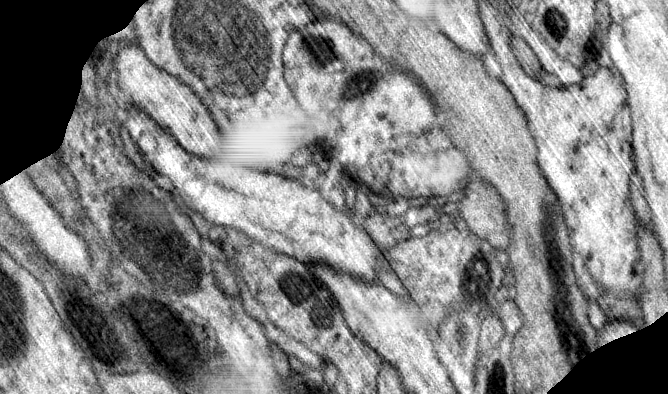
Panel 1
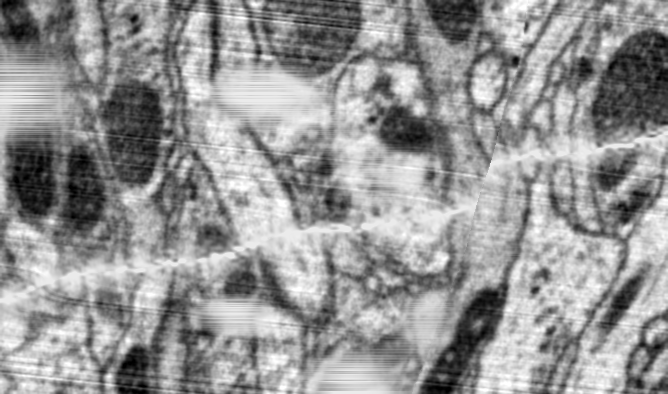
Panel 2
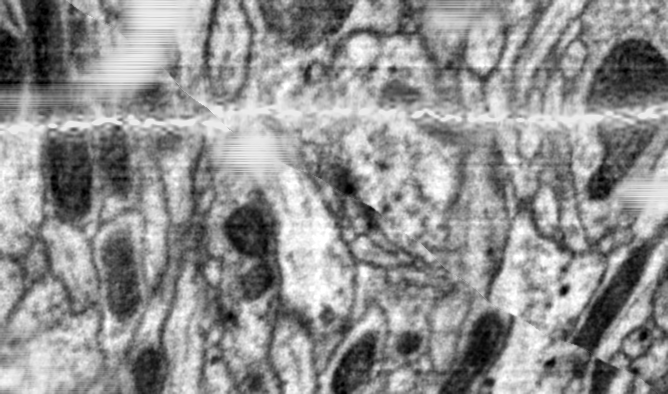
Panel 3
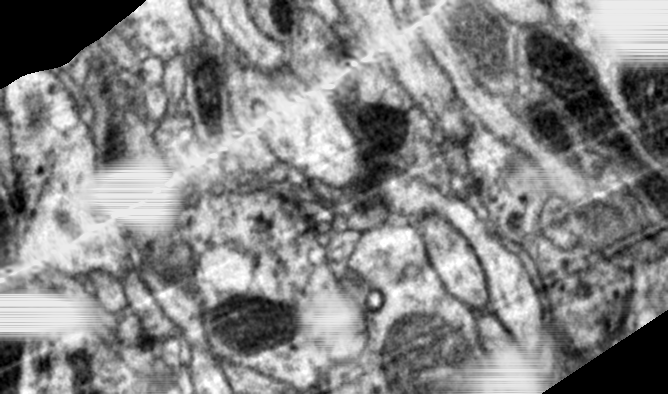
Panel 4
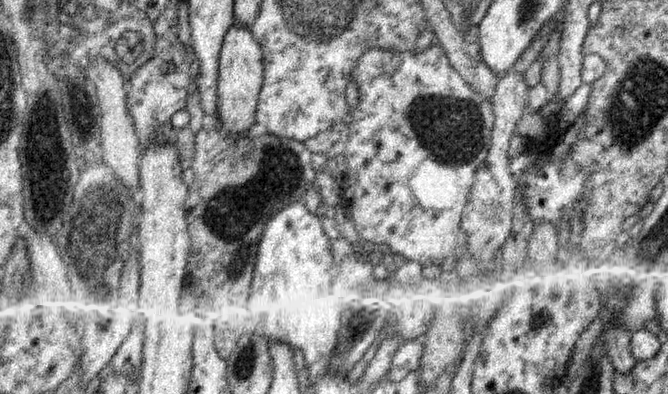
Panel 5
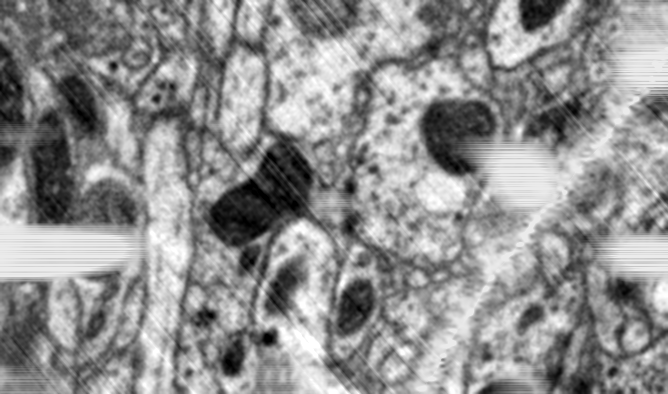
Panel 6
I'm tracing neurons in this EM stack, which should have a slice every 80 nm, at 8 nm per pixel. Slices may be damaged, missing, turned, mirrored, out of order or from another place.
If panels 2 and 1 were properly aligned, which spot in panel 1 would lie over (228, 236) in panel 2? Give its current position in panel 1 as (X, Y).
(293, 263)

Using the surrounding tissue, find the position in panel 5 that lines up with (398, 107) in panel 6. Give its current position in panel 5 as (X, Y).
(393, 101)

